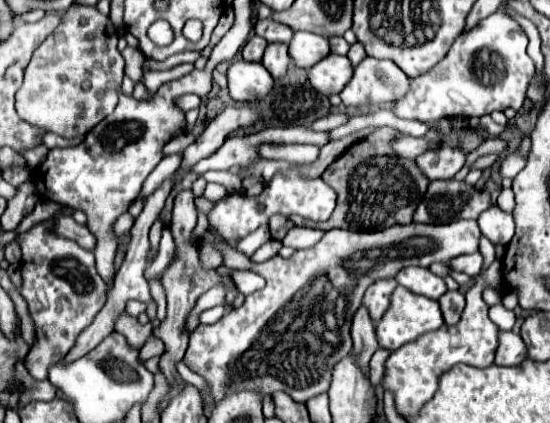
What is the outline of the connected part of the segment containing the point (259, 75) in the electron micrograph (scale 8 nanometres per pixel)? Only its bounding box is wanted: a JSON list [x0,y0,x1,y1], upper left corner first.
[228,60,274,102]

